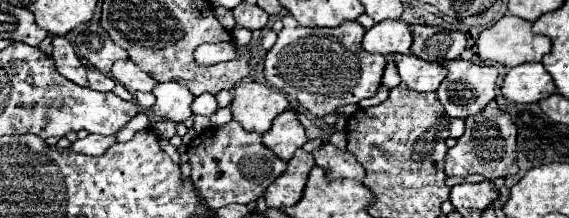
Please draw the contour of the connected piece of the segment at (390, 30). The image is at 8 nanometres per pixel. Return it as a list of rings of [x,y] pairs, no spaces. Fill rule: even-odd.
[[[385,19],[375,23],[363,37],[363,49],[367,53],[391,55],[409,53],[411,47],[411,27],[397,19]]]

